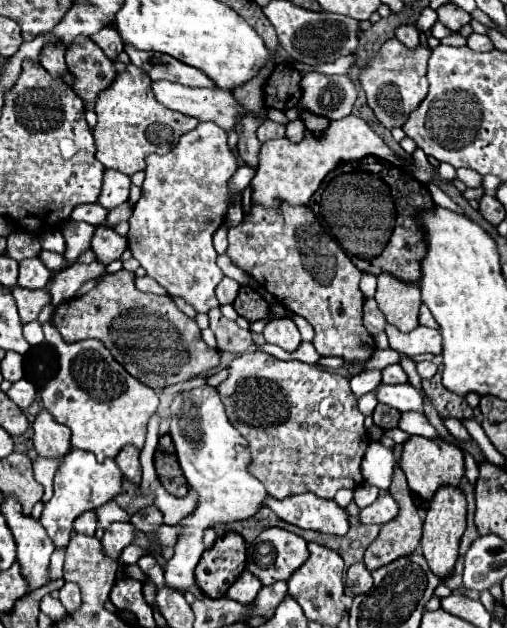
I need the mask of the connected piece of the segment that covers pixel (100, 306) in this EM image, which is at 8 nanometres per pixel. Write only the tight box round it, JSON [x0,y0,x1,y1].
[51,269,219,391]

